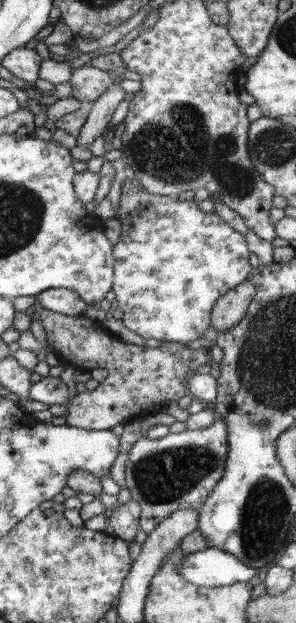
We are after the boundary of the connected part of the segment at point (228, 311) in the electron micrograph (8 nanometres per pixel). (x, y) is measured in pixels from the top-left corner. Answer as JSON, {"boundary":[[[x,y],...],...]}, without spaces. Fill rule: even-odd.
{"boundary":[[[243,280],[239,286],[235,286],[229,293],[221,296],[211,310],[211,327],[219,333],[237,327],[246,316],[255,289],[257,288],[249,280]]]}

